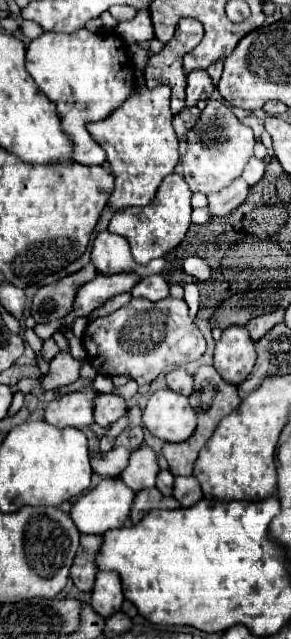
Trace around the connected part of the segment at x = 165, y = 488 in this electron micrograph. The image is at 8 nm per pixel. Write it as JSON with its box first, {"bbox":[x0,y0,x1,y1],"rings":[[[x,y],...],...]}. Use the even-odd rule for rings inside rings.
{"bbox":[157,470,173,496],"rings":[[[161,470],[157,476],[157,488],[163,496],[171,496],[173,494],[173,474],[169,470]]]}

